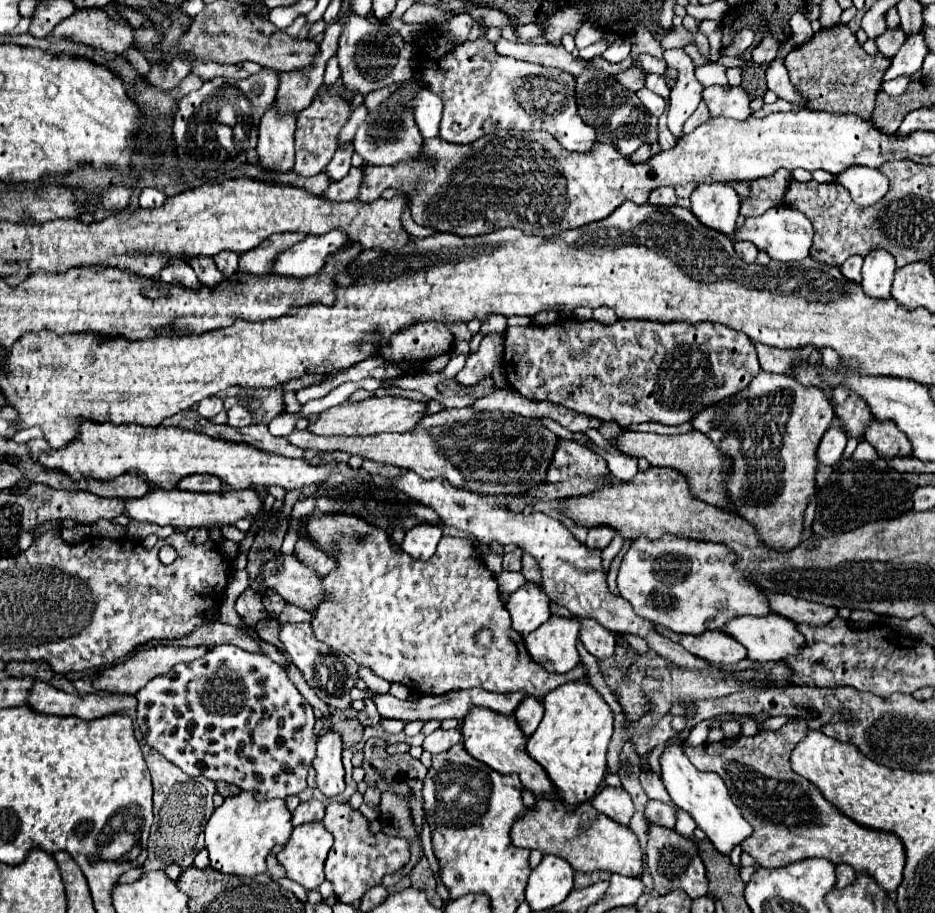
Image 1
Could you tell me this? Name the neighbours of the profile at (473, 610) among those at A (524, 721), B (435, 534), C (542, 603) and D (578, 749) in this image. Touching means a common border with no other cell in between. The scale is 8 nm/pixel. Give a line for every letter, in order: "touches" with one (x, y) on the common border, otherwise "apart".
A: touches (533, 697)
B: touches (422, 559)
C: touches (511, 621)
D: touches (562, 684)

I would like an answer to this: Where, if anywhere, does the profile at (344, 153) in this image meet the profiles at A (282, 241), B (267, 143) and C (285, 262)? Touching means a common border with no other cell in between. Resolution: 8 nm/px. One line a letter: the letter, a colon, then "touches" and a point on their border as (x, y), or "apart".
A: apart
B: apart
C: apart

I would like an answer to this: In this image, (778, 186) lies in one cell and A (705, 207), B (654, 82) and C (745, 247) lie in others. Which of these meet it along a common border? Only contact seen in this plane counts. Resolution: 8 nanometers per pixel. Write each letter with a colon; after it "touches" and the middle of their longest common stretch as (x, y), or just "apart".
A: touches (739, 206)
B: apart
C: apart

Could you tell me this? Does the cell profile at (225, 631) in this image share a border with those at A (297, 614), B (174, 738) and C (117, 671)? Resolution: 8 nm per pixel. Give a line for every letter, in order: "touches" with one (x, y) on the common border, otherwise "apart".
A: apart
B: touches (237, 646)
C: touches (185, 645)

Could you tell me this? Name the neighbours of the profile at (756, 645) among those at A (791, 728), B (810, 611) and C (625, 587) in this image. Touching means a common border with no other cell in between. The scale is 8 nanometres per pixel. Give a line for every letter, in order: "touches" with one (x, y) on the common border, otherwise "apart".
A: apart
B: touches (786, 617)
C: touches (745, 615)

